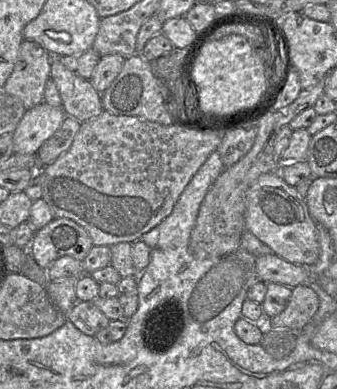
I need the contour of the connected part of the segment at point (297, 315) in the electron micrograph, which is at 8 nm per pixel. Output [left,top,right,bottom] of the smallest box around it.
[271,283,319,330]

